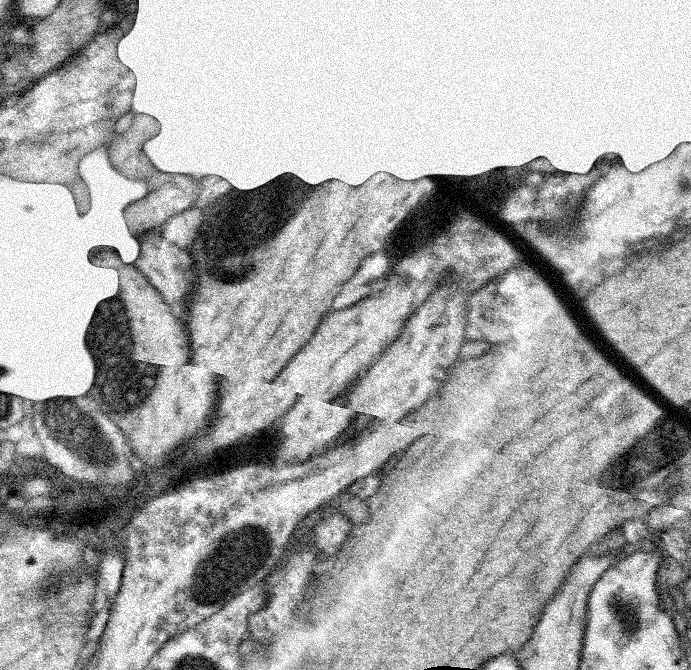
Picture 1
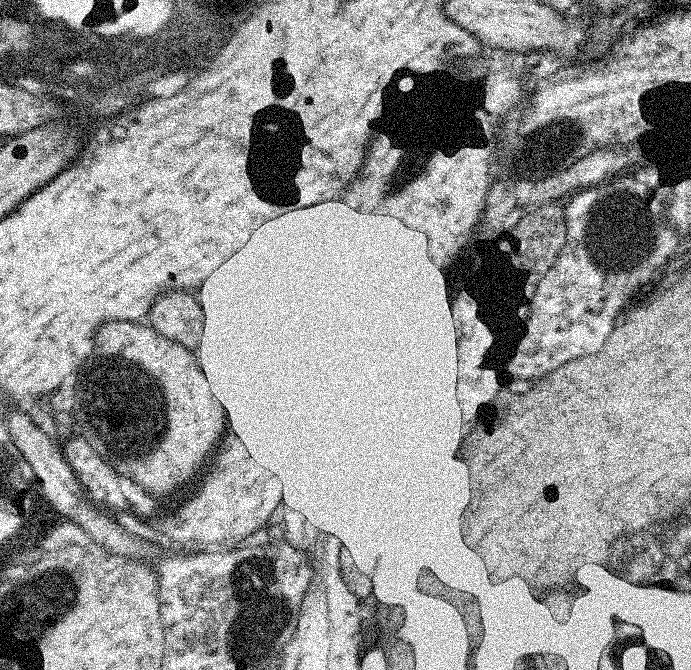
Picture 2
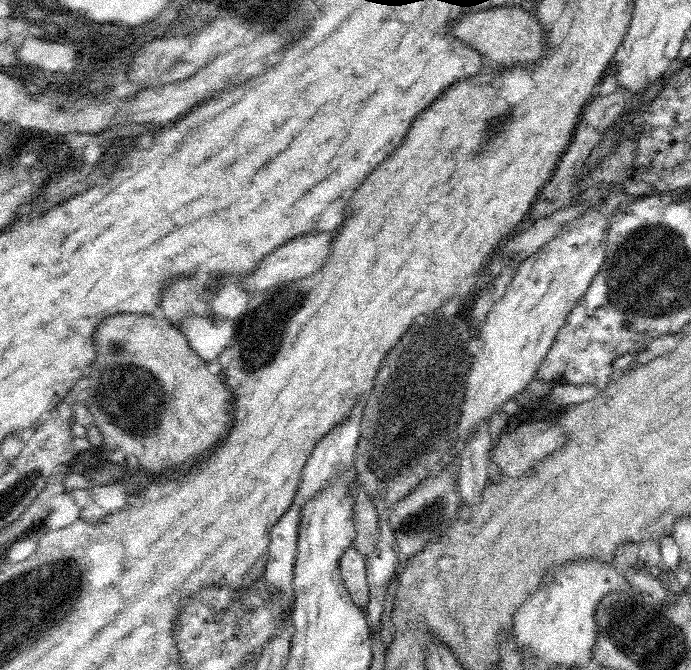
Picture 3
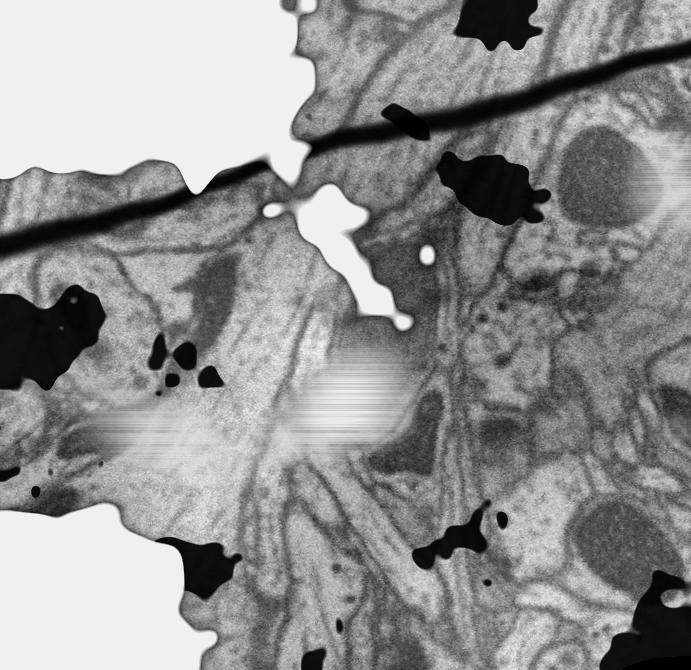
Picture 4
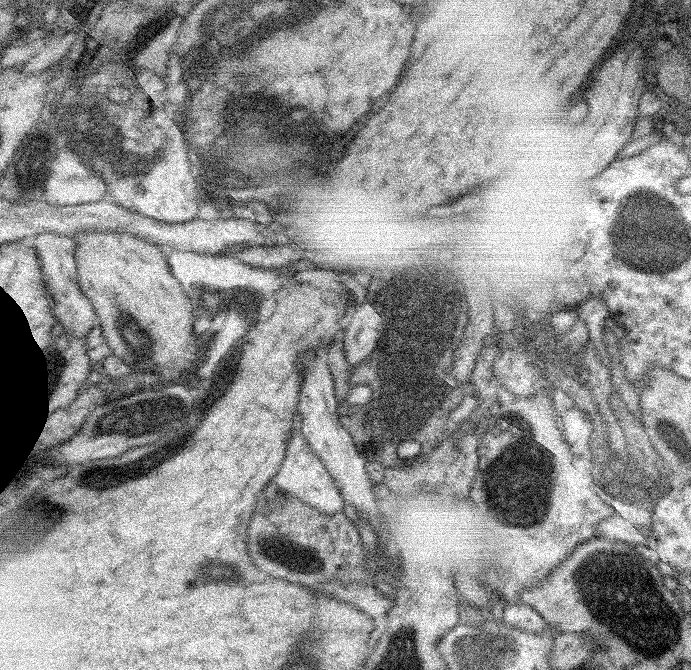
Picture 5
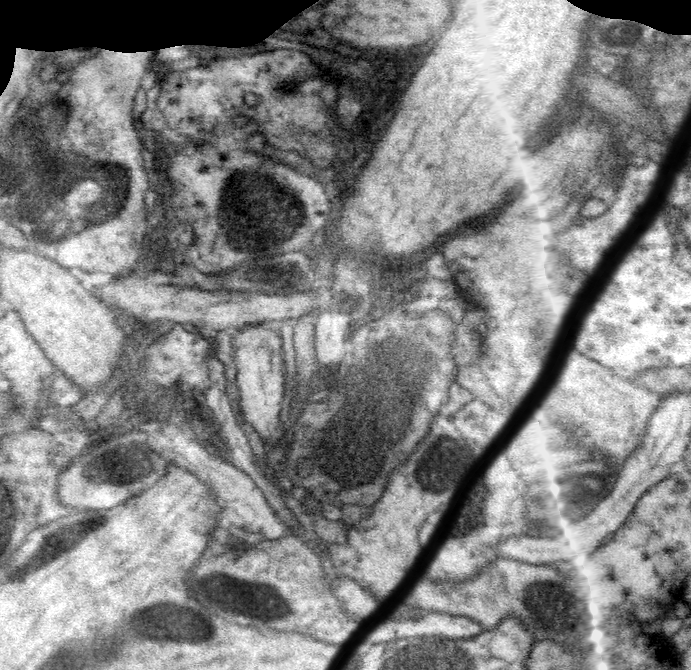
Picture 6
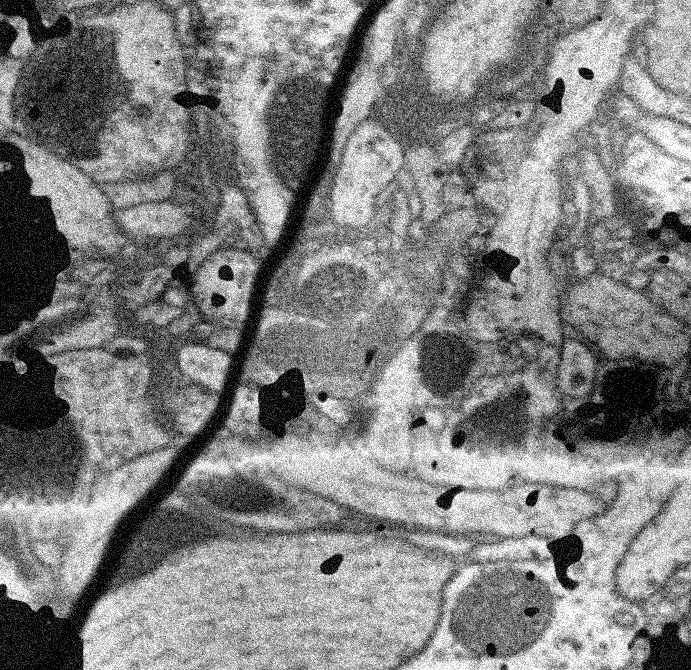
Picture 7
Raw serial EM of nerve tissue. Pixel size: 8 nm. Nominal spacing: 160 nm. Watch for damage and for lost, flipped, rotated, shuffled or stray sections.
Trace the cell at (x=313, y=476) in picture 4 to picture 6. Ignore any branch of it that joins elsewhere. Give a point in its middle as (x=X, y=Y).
(x=246, y=513)

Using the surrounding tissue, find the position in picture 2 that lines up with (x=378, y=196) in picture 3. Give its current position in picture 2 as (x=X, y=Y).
(x=348, y=176)

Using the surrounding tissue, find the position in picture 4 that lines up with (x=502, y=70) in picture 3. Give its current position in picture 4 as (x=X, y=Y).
(x=447, y=35)

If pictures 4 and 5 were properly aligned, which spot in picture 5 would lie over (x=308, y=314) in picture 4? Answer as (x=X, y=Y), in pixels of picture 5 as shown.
(x=354, y=331)

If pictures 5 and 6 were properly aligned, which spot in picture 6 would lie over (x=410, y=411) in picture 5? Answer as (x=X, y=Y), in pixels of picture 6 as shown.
(x=373, y=459)

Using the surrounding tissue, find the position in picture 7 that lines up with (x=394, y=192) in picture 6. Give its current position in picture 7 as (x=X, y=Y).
(x=405, y=97)

